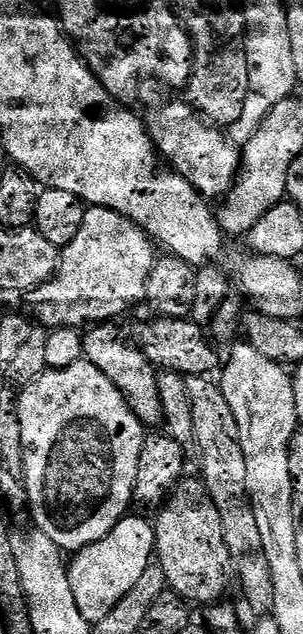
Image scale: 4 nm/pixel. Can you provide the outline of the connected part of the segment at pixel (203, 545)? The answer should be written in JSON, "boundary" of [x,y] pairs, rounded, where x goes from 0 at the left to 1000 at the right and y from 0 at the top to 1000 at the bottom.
{"boundary":[[[653,752],[591,756],[521,809],[521,820],[512,817],[502,825],[508,868],[518,886],[535,886],[545,924],[627,954],[703,954],[743,946],[759,920],[766,926],[766,890],[752,860],[739,860],[726,809],[680,774],[677,762]]]}

